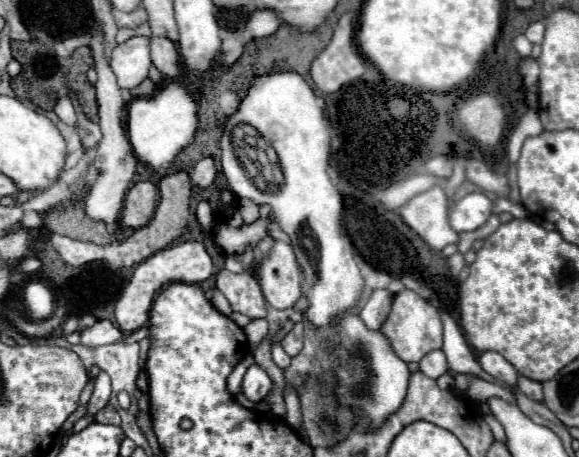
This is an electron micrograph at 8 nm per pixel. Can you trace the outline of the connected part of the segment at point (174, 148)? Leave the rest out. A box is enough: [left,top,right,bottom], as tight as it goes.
[128,82,198,172]

